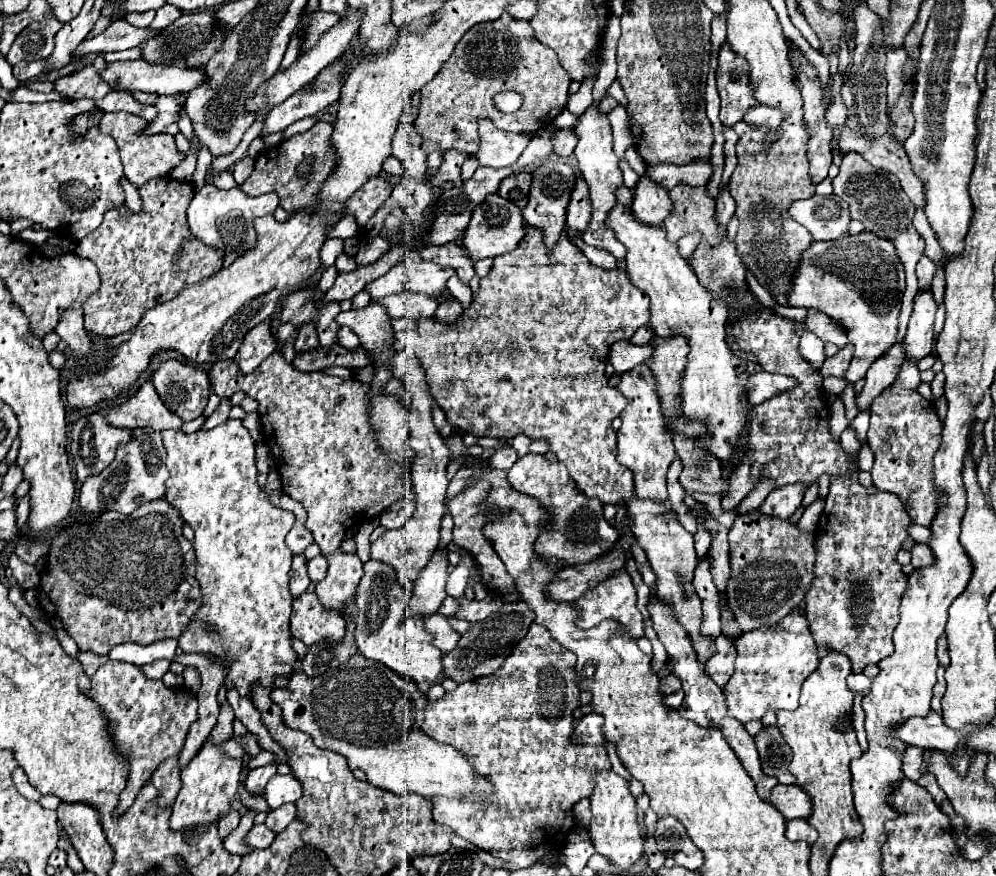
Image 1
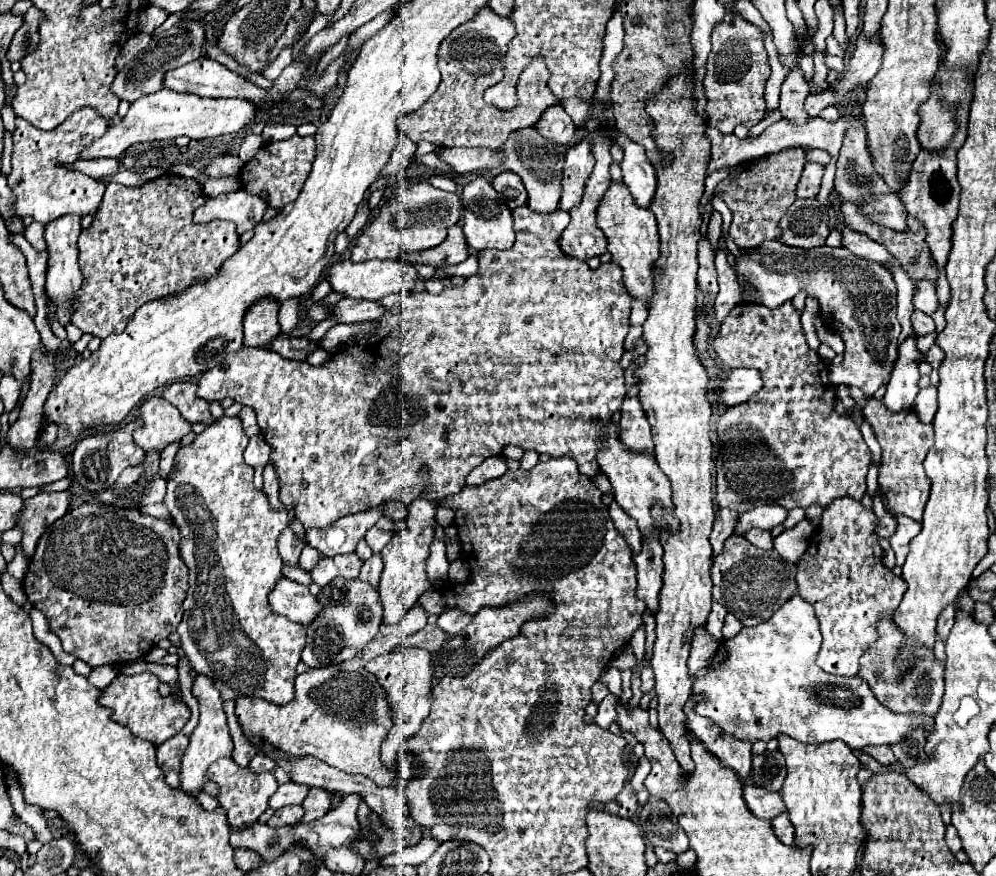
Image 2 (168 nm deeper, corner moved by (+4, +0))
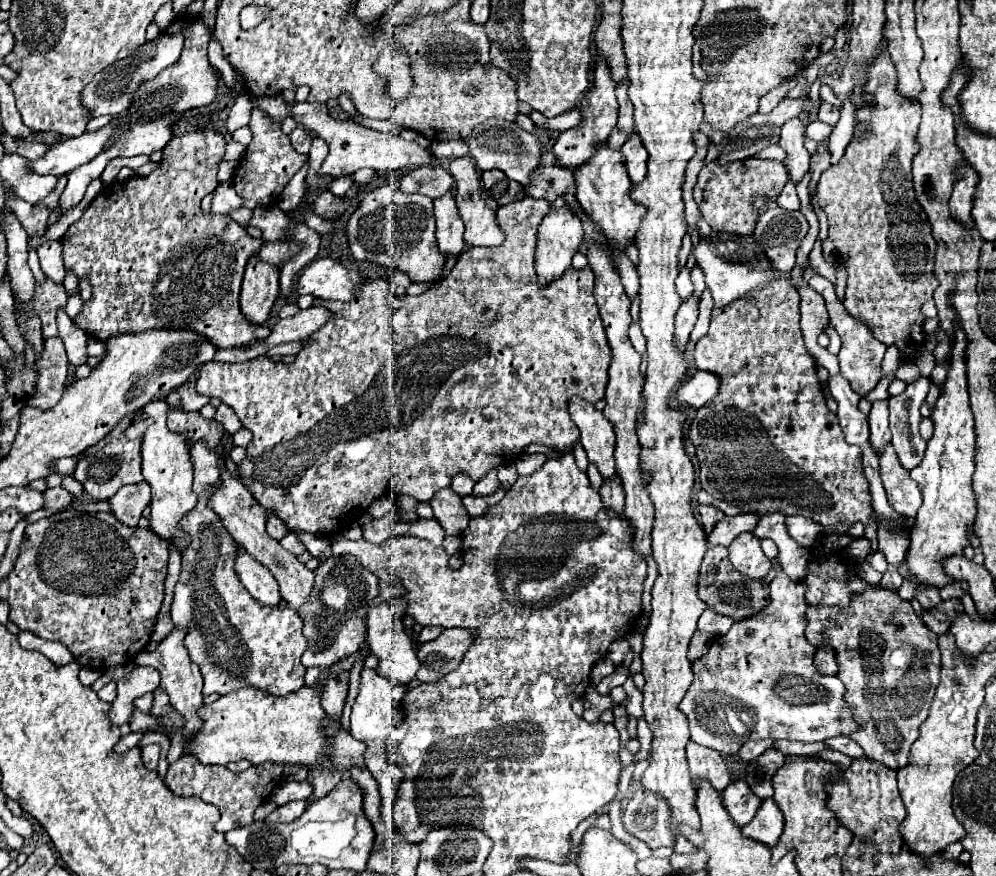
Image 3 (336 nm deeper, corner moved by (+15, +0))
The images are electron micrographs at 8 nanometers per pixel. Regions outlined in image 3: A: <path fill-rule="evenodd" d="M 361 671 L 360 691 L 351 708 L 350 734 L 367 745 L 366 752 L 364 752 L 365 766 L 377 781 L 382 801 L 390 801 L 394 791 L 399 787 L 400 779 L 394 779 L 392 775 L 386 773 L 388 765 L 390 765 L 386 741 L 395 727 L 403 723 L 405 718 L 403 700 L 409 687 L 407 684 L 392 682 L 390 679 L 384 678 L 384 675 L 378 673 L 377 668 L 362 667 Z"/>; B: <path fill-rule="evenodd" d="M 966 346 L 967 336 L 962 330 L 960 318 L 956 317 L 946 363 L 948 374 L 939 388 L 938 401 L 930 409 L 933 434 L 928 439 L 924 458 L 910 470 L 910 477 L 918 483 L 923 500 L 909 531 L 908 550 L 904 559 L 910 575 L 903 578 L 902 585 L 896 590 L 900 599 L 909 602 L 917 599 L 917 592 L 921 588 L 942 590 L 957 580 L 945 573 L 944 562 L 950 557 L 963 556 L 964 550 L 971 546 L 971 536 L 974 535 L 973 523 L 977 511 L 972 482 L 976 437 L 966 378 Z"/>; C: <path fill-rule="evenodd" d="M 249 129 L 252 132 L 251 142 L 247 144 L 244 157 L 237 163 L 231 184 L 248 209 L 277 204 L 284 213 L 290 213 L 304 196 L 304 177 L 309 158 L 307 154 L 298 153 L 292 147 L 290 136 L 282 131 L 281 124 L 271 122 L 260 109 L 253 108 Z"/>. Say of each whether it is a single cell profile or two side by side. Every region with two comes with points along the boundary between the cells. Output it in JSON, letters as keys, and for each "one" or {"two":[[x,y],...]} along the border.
{"A":"one","B":"one","C":{"two":[[308,159],[283,187],[277,203]]}}

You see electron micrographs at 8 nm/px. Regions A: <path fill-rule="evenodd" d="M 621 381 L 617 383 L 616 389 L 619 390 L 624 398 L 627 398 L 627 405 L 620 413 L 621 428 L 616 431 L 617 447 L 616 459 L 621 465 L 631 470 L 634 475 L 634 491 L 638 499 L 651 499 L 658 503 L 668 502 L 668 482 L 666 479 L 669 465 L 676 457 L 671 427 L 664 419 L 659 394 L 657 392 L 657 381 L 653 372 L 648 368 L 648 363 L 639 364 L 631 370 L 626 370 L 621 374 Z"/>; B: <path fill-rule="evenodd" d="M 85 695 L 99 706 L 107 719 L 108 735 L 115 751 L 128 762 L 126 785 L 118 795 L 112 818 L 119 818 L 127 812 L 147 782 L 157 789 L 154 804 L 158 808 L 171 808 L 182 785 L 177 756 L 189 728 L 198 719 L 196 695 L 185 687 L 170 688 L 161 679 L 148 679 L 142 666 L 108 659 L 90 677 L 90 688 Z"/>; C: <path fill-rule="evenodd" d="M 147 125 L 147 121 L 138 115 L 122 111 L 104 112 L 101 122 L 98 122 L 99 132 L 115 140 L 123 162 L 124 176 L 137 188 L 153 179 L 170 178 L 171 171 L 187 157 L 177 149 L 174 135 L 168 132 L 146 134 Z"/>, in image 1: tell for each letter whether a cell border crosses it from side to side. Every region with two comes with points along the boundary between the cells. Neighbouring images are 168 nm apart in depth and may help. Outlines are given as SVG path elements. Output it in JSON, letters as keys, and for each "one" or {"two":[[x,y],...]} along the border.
{"A":"one","B":{"two":[[176,757],[174,755],[167,758],[153,772],[148,781]]},"C":"one"}

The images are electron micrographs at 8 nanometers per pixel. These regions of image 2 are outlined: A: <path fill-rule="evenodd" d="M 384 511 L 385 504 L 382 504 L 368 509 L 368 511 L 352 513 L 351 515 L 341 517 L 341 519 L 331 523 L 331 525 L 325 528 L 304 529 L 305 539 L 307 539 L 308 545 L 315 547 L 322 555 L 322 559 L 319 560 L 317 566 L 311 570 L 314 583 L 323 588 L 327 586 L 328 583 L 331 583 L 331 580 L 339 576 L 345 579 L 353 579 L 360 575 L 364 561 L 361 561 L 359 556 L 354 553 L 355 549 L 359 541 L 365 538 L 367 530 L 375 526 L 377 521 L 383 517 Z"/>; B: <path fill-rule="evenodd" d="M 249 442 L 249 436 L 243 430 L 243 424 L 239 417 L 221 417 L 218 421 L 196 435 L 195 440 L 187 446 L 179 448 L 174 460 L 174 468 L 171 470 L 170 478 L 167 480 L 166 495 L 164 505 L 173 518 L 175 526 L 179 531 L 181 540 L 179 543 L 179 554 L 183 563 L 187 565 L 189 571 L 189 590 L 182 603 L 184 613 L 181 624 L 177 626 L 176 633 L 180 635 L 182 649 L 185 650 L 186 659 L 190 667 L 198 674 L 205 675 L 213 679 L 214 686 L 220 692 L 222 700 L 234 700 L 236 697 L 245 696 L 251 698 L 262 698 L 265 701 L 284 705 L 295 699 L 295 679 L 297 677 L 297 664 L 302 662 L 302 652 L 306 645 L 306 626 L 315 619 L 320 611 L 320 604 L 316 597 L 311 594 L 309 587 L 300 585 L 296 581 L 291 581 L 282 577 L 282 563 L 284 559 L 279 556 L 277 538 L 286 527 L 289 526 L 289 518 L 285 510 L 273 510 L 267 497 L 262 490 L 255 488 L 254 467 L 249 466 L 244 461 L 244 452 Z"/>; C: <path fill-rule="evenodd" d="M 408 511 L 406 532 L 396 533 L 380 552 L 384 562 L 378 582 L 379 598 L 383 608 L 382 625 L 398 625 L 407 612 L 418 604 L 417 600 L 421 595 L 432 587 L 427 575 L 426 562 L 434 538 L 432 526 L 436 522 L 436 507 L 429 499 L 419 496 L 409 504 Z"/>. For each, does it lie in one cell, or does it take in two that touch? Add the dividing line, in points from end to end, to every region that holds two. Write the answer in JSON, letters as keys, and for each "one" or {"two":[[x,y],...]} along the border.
{"A":{"two":[[353,552],[336,554],[329,557],[322,556]]},"B":{"two":[[282,577],[271,587],[267,595],[268,604],[274,612],[305,626]]},"C":"one"}

